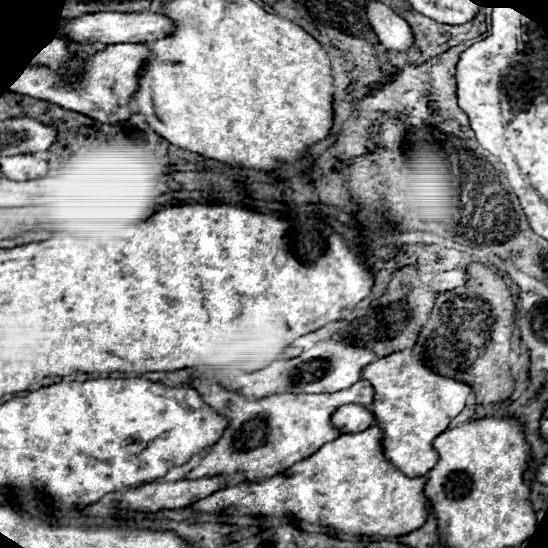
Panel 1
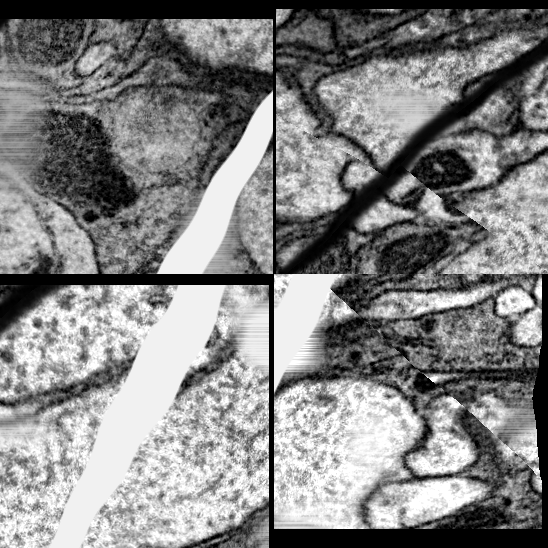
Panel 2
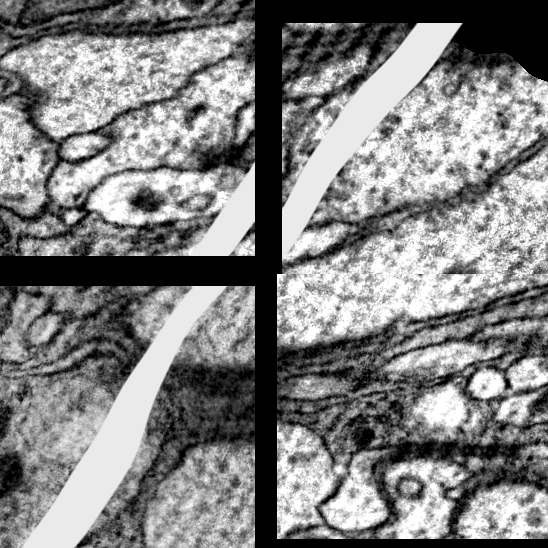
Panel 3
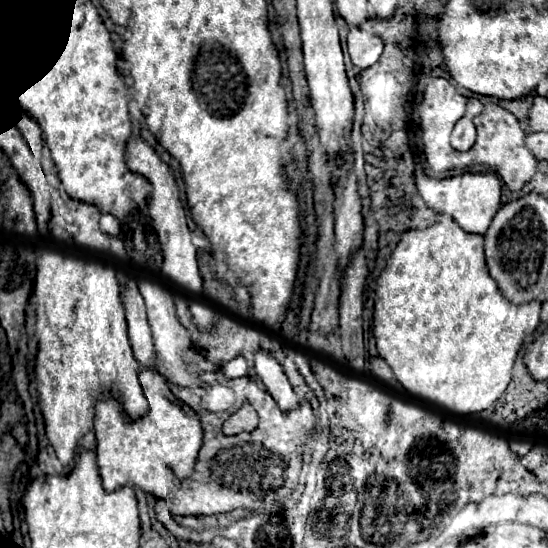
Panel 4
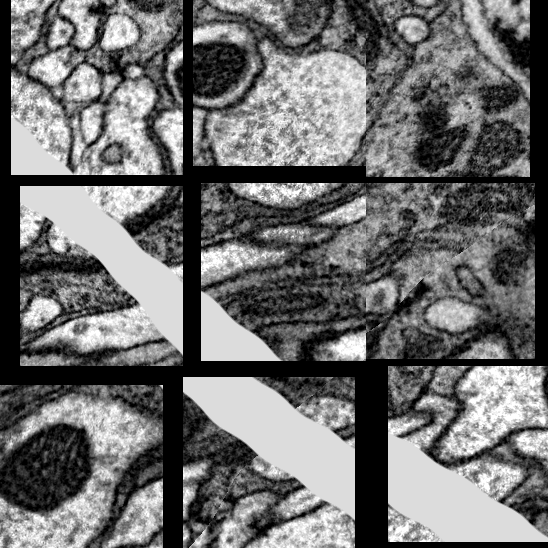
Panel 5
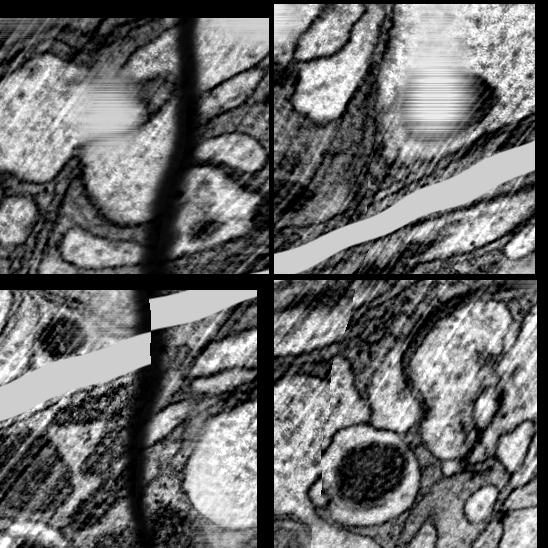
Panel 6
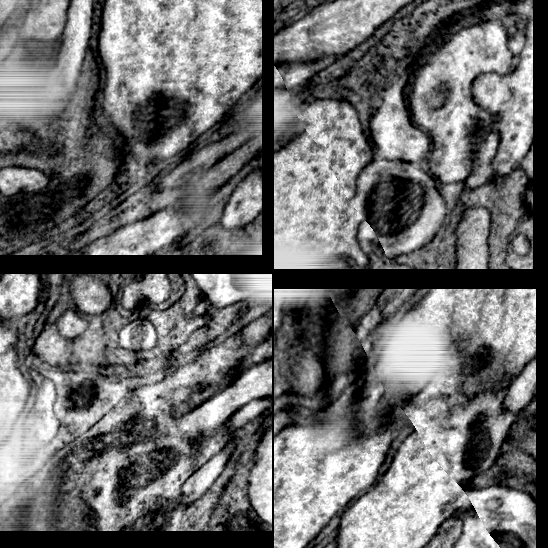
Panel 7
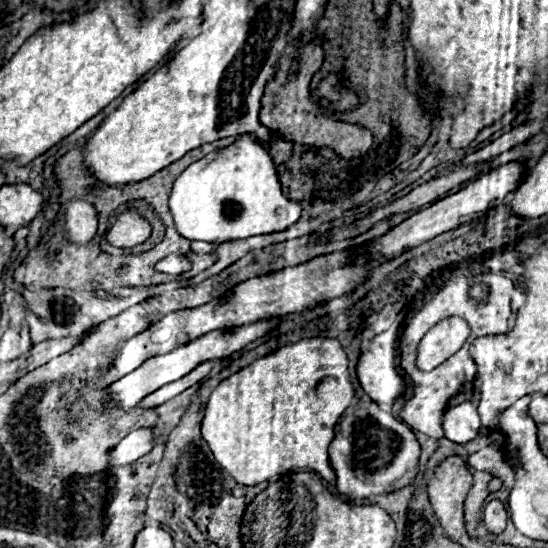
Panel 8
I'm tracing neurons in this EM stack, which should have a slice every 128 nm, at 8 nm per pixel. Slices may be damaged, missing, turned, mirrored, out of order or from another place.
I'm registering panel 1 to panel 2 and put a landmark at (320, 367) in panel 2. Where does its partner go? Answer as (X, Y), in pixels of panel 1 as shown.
(240, 186)

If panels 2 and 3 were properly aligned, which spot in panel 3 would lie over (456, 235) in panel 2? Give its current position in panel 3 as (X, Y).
(116, 242)

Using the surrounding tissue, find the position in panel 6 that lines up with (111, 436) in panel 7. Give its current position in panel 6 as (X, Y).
(110, 393)

